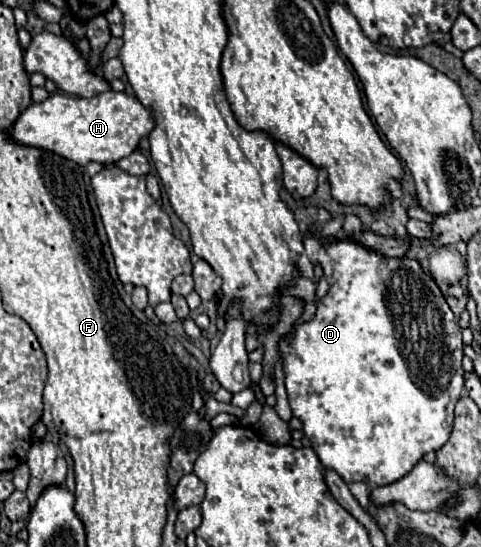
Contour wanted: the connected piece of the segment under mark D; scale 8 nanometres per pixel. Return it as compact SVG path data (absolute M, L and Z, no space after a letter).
M310 226L310 236L304 236L304 248L310 256L310 262L316 264L320 262L324 278L328 280L330 290L326 292L326 296L320 300L320 306L316 308L316 314L312 320L300 324L294 328L292 334L286 334L280 340L278 352L282 358L282 370L286 376L286 392L288 392L288 402L292 408L292 414L302 422L302 430L306 434L306 438L310 440L318 460L322 462L324 468L330 468L334 472L338 472L346 482L354 480L354 482L366 482L372 486L384 486L384 484L392 484L396 480L400 480L404 474L408 474L426 452L436 450L440 446L444 446L444 442L448 440L450 432L452 432L452 422L454 422L454 404L458 402L462 390L464 390L464 370L462 370L462 336L460 336L460 326L456 324L456 318L450 310L450 306L446 304L440 288L436 286L436 282L432 280L432 276L428 276L420 262L408 256L400 256L400 258L384 258L378 252L360 246L352 236L346 238L334 238L328 240L326 244L320 240L320 236L316 234L316 226Z

